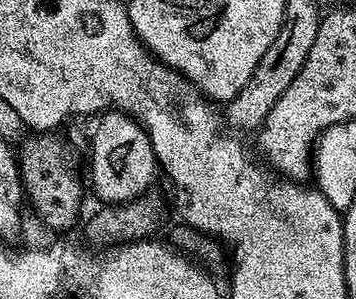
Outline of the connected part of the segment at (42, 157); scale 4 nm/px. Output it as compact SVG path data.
M44 132L32 139L18 151L20 176L27 201L44 217L52 230L68 230L80 214L80 201L84 198L84 186L76 171L76 158L64 147L64 142L52 132Z

